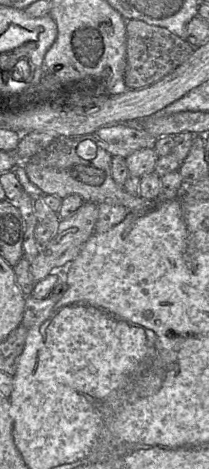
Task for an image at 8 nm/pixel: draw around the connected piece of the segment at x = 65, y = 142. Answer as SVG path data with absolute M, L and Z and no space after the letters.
M85 134L55 138L43 151L20 163L23 163L29 180L44 194L56 195L62 199L77 194L84 202L119 204L129 212L150 207L151 200L129 194L123 186L114 181L111 160L112 156L102 148L100 140L94 134Z

